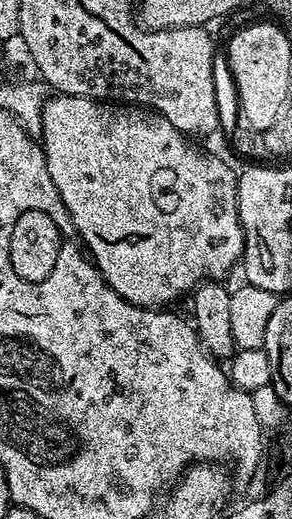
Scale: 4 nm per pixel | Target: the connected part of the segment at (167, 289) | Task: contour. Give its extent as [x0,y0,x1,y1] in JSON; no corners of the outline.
[41,94,243,309]

